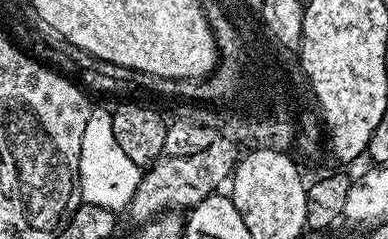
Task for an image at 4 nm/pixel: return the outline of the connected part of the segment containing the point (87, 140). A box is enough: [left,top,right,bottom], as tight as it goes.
[78,110,142,213]

